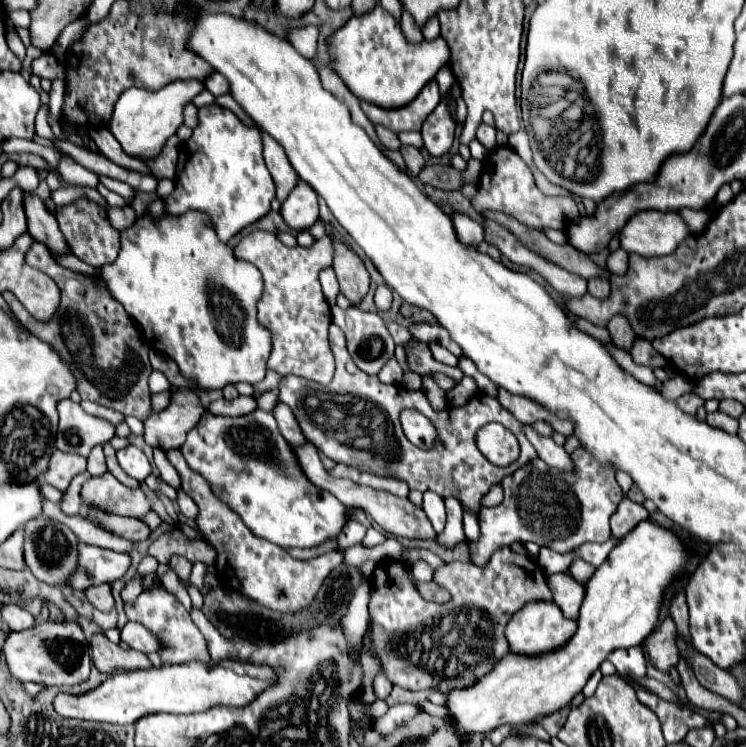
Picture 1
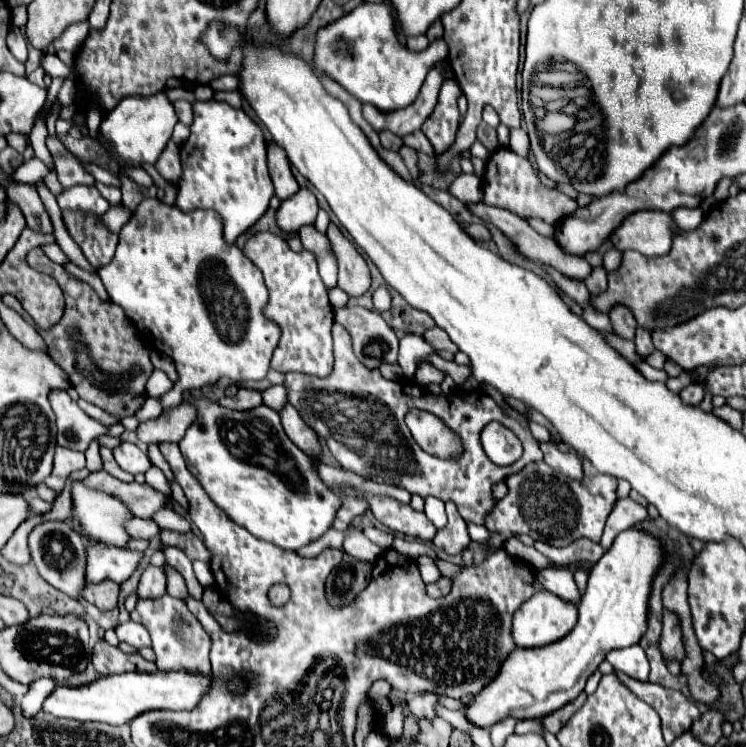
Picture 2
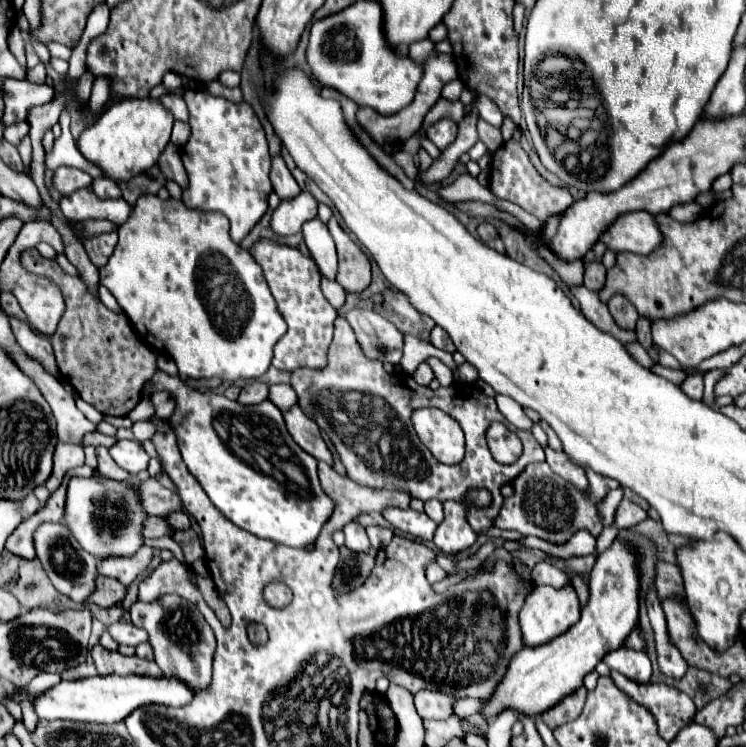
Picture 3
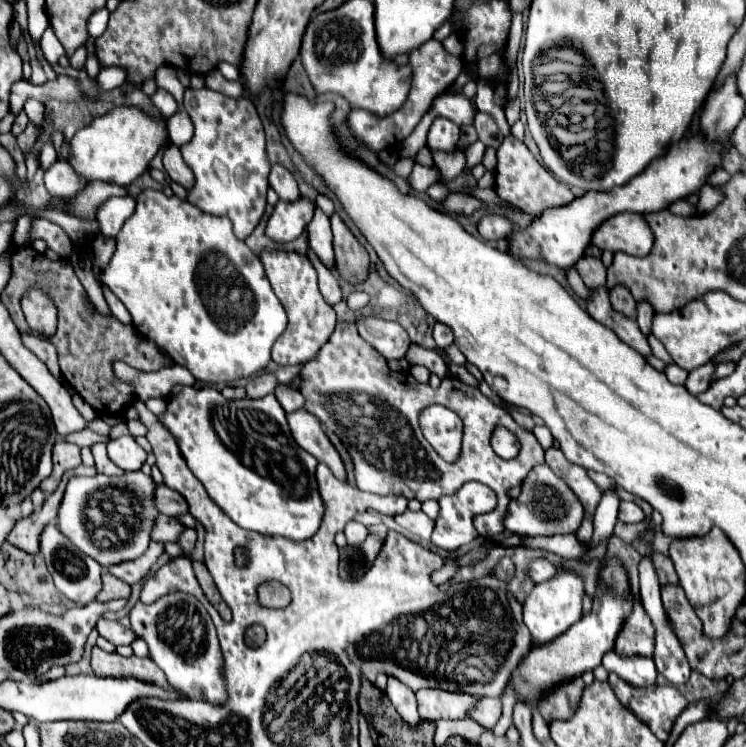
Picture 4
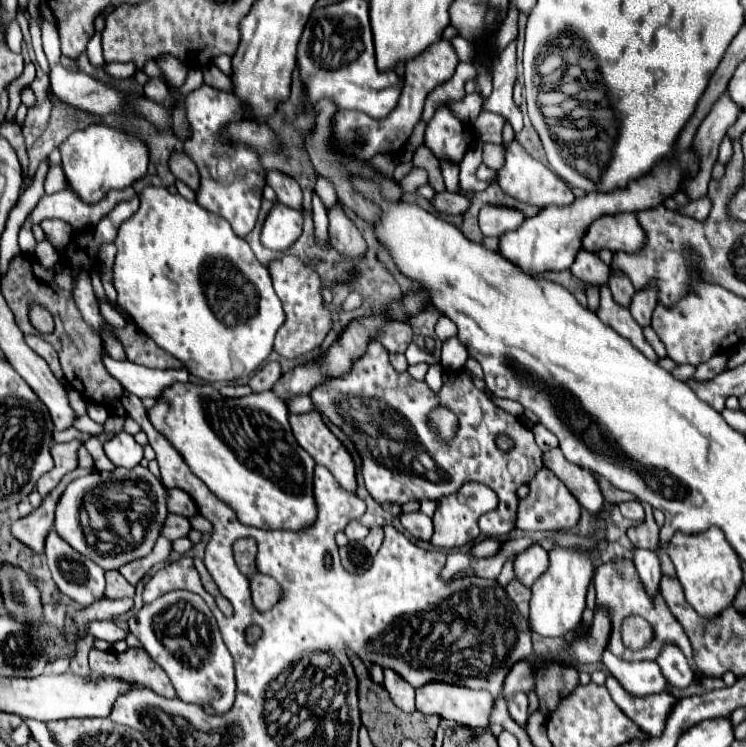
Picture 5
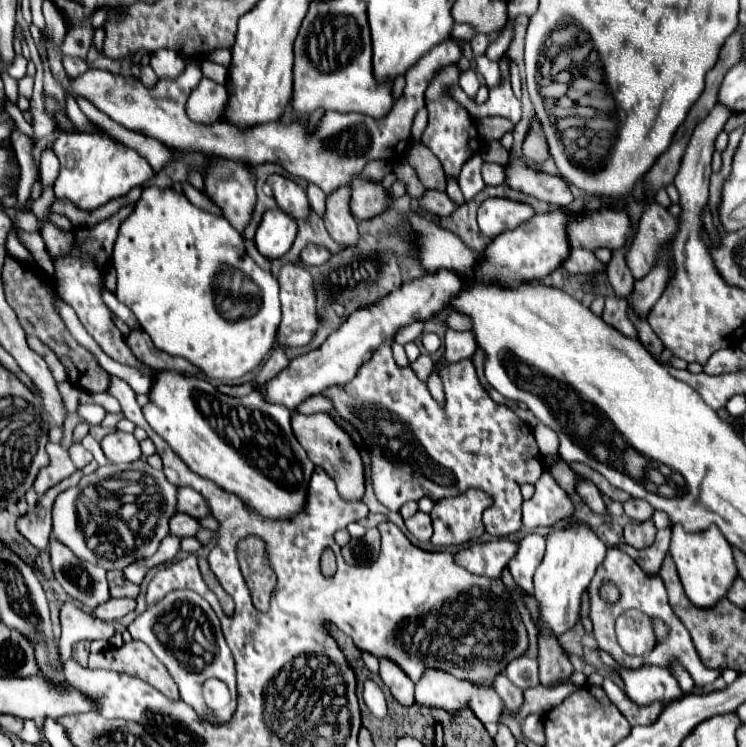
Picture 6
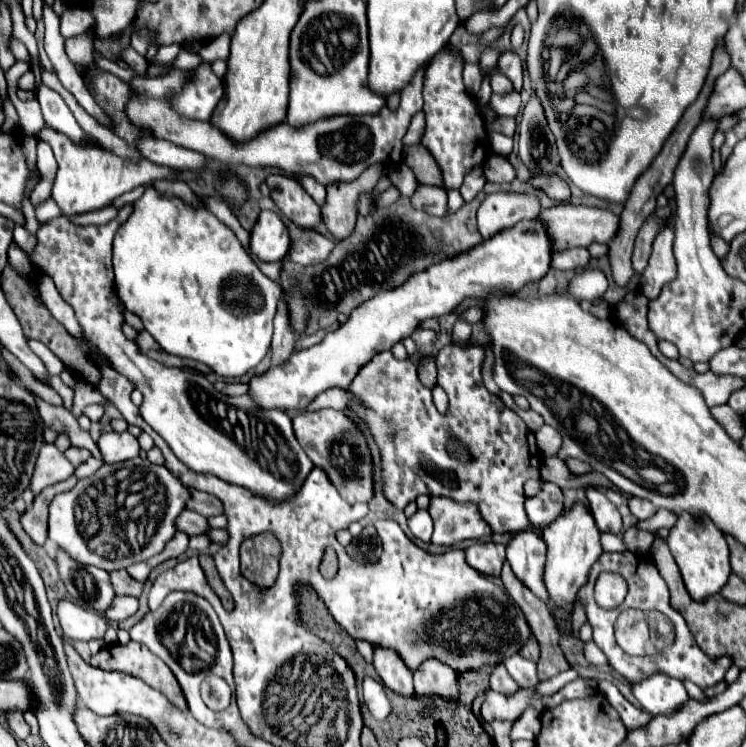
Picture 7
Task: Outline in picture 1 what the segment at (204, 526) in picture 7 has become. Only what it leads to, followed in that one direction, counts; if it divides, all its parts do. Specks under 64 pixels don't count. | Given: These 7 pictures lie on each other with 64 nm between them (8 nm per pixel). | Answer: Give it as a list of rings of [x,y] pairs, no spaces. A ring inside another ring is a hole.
[[[108,516],[108,528],[112,528],[118,536],[128,538],[128,540],[146,540],[150,536],[150,528],[144,520],[140,518],[130,518],[130,516]]]

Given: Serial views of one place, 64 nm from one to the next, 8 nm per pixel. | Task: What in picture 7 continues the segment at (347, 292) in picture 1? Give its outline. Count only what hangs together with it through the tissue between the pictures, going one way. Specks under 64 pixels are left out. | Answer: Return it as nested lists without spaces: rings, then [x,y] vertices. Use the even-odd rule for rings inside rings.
[[[374,164],[368,168],[360,178],[352,182],[334,182],[326,188],[326,202],[322,204],[322,220],[328,232],[342,240],[344,236],[352,234],[358,216],[358,198],[360,194],[370,194],[376,182],[384,176],[384,164]]]

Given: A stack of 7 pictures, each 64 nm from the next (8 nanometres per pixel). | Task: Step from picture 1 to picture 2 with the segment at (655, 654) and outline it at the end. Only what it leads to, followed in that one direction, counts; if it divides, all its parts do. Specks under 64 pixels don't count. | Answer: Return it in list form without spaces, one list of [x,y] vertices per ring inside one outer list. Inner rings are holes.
[[[664,608],[664,616],[662,616],[662,636],[660,636],[660,650],[664,658],[676,658],[676,660],[684,660],[686,658],[686,648],[684,648],[684,640],[682,640],[682,626],[680,626],[680,618],[676,612]]]

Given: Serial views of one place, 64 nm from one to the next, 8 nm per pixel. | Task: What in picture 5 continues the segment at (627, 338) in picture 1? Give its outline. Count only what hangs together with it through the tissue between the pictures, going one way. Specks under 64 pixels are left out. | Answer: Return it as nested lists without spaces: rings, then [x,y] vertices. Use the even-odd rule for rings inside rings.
[[[612,272],[610,280],[608,280],[608,288],[618,304],[622,304],[622,306],[630,304],[632,294],[634,294],[634,286],[624,272]]]

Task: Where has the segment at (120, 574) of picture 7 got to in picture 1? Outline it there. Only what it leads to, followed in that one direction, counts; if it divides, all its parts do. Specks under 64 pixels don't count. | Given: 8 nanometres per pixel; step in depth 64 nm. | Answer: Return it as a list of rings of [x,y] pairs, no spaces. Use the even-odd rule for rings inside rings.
[[[100,584],[100,586],[90,586],[84,590],[86,598],[90,604],[94,604],[98,610],[108,612],[114,608],[114,598],[112,598],[112,588],[110,584]]]

